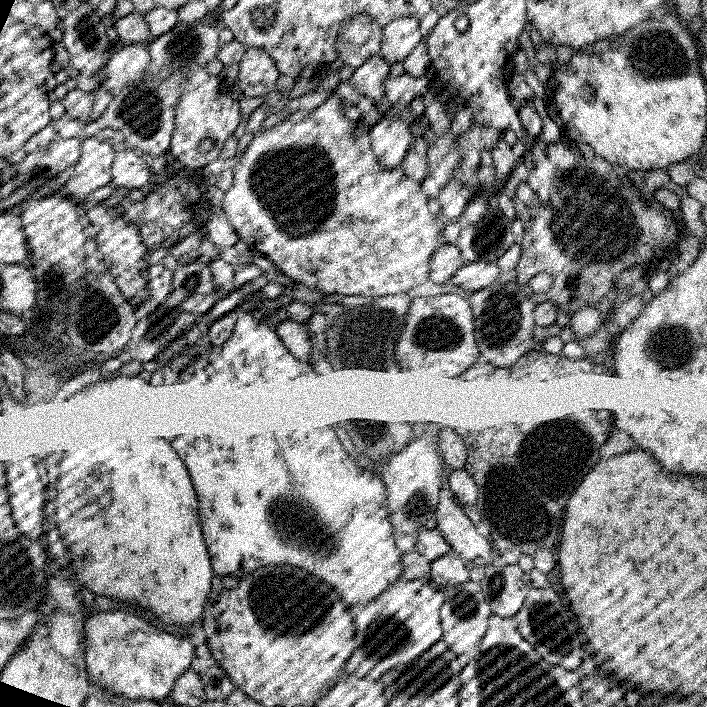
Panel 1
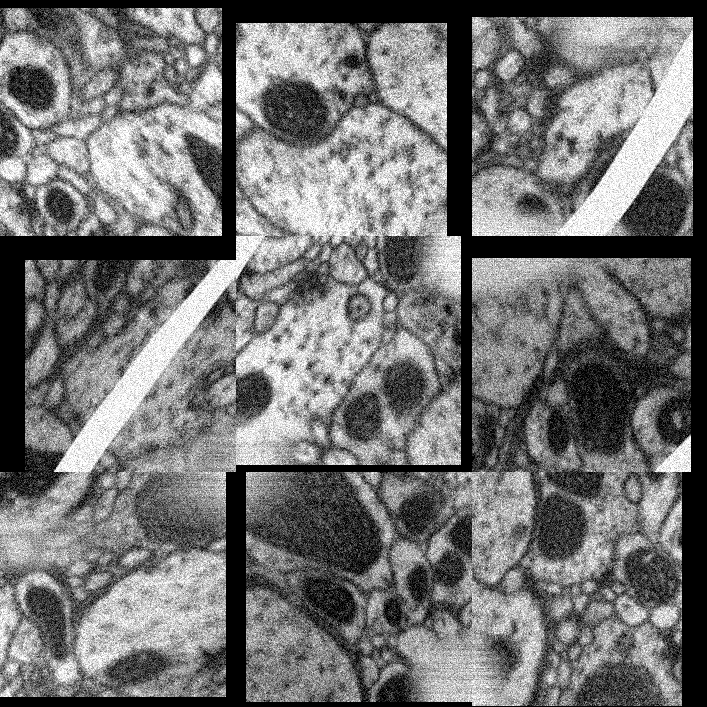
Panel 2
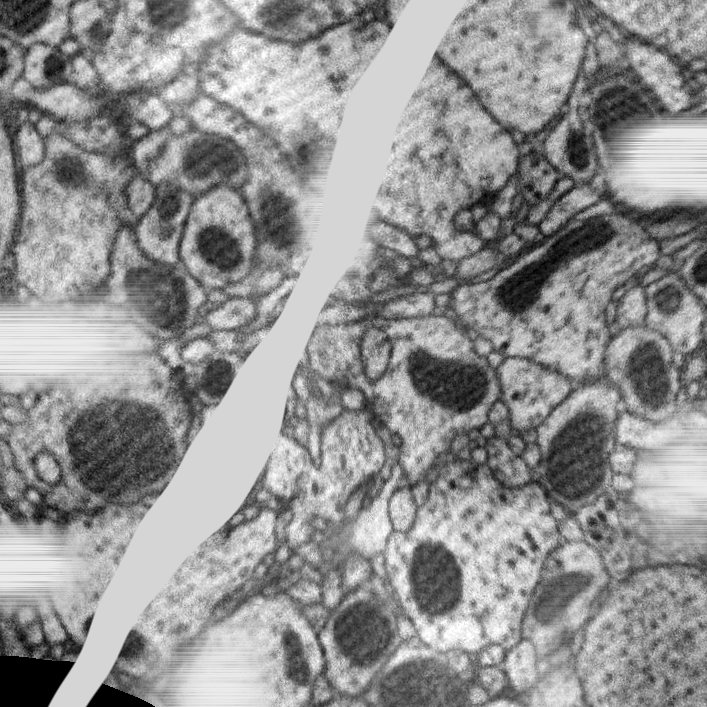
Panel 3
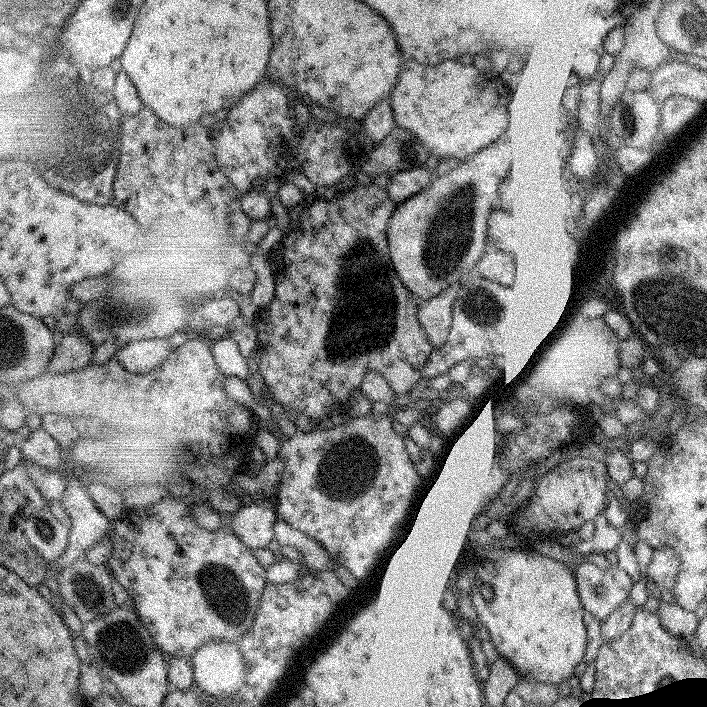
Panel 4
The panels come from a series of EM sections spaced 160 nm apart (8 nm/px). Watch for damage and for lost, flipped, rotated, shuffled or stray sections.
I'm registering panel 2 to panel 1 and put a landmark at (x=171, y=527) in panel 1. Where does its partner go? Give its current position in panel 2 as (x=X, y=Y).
(x=429, y=96)

